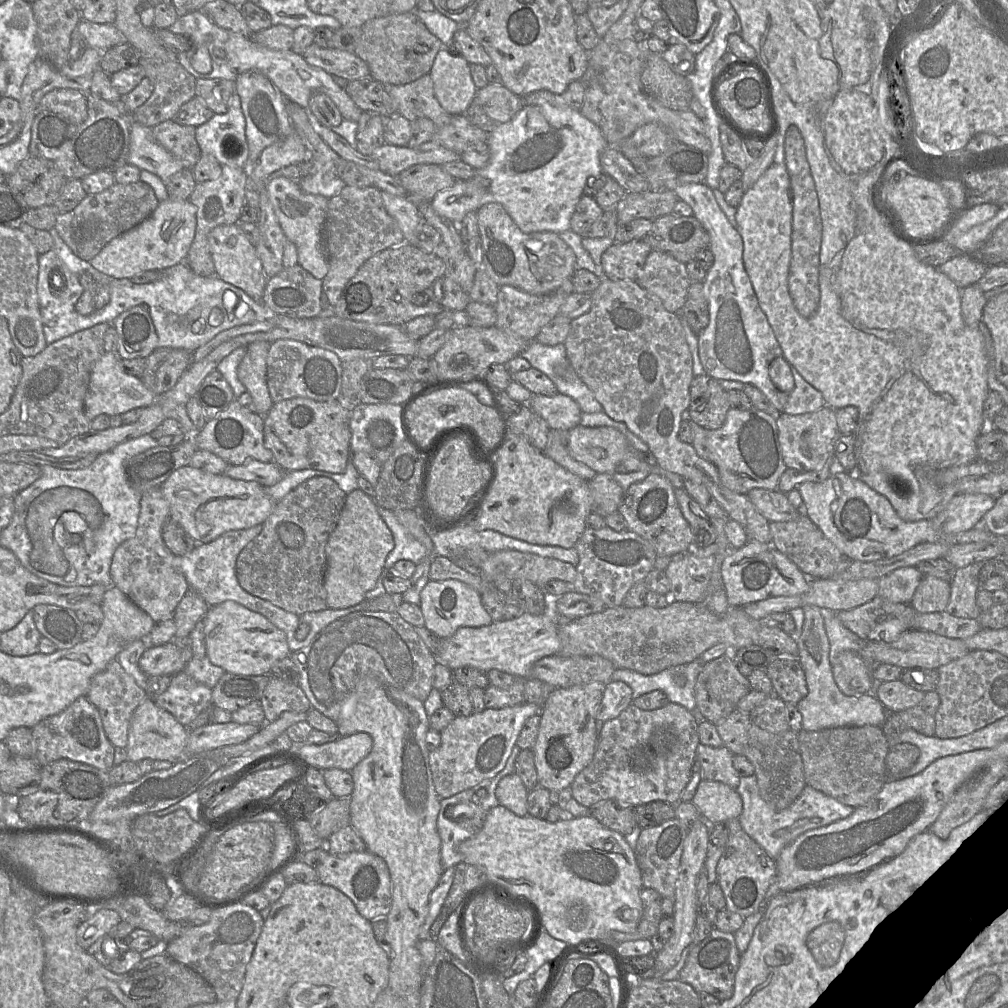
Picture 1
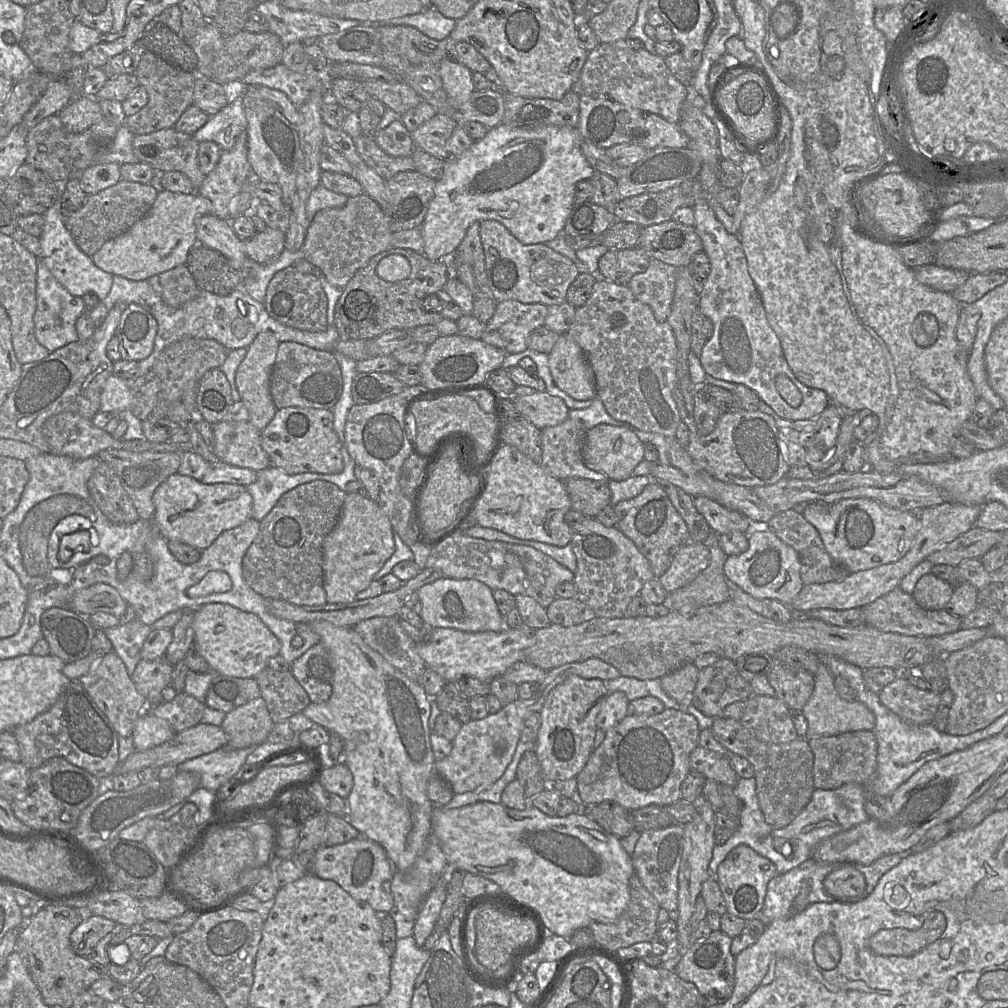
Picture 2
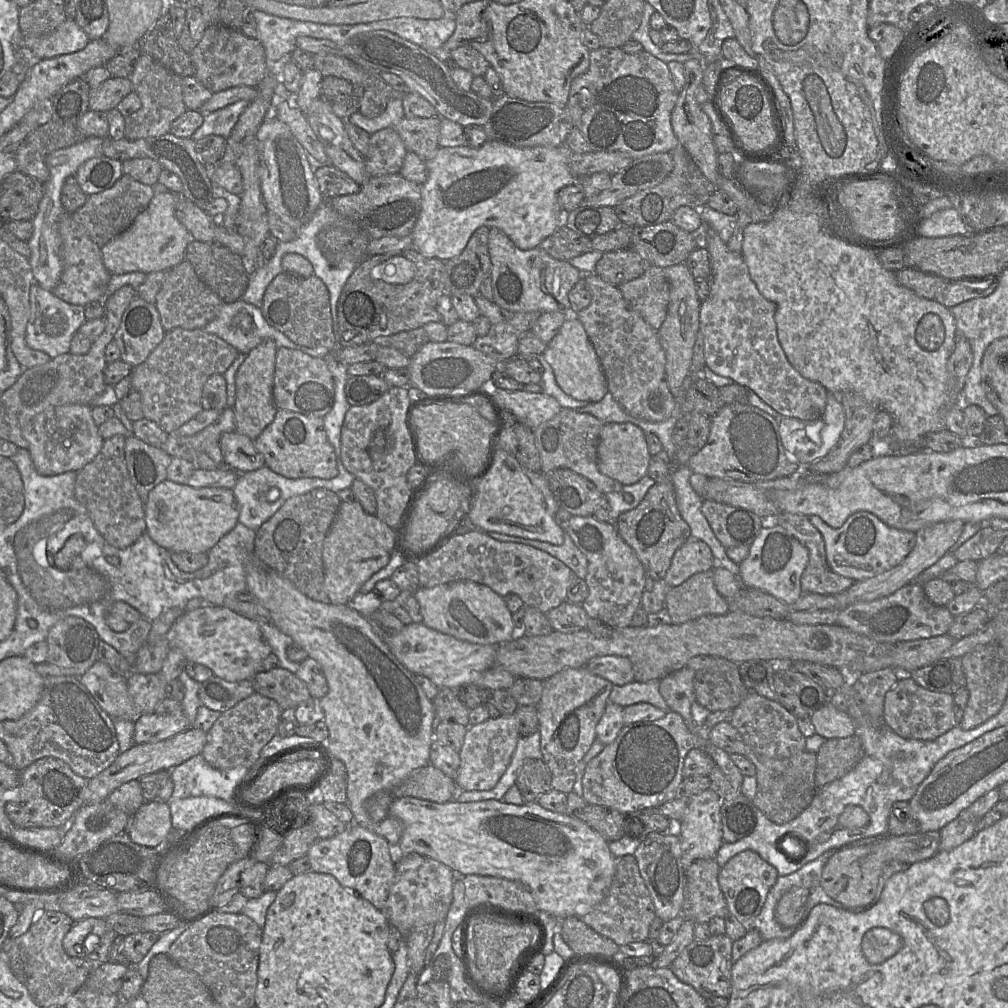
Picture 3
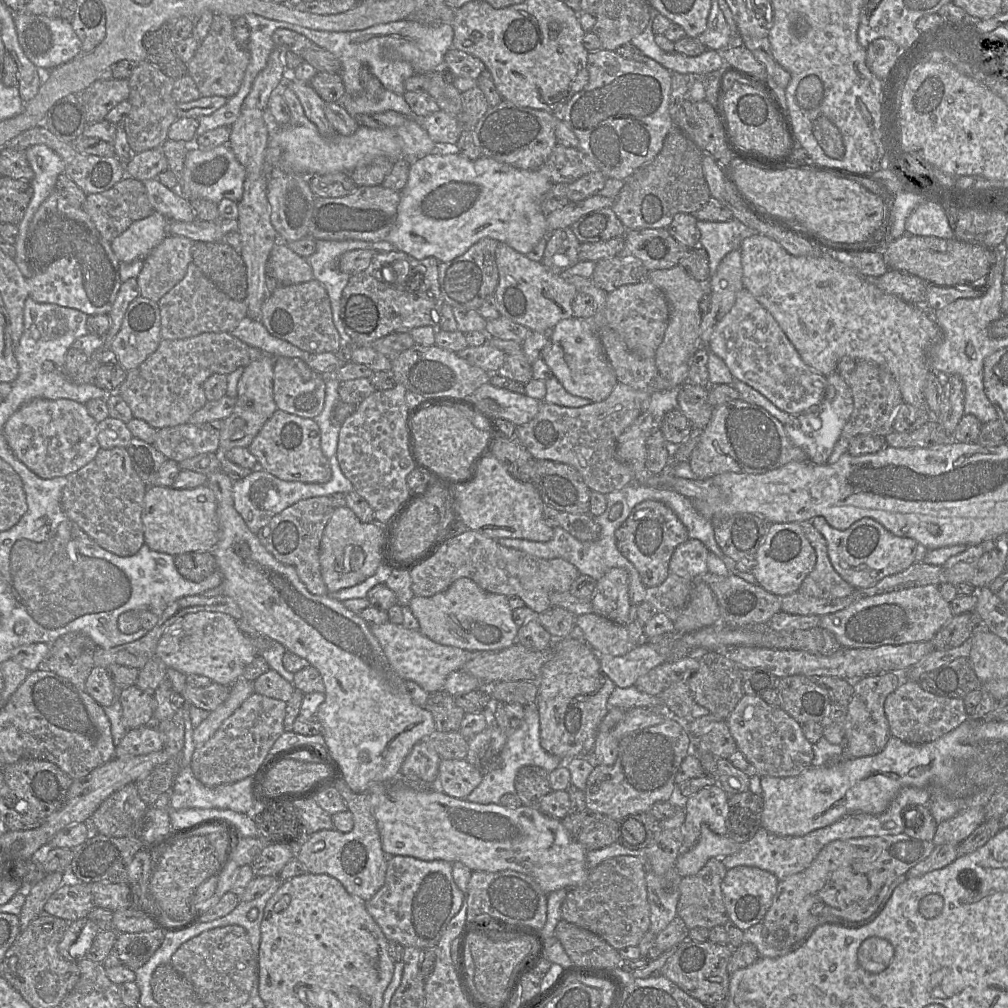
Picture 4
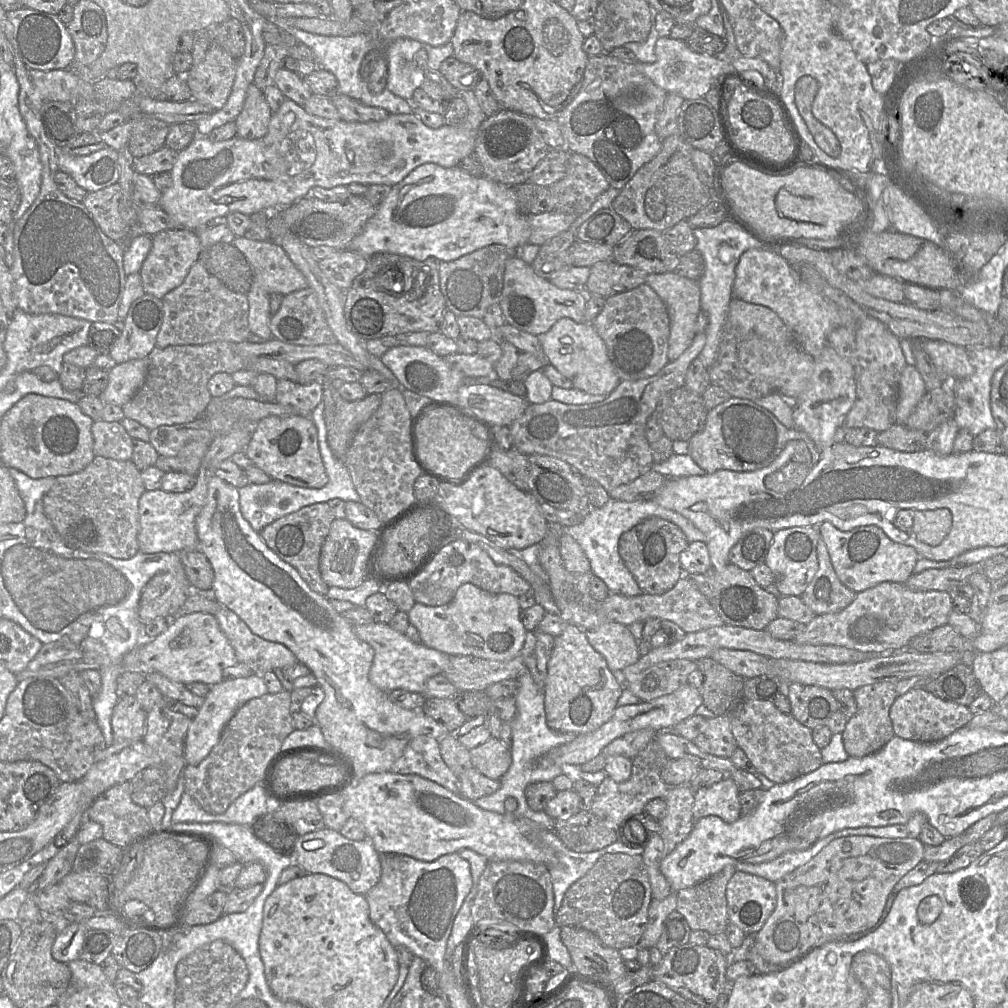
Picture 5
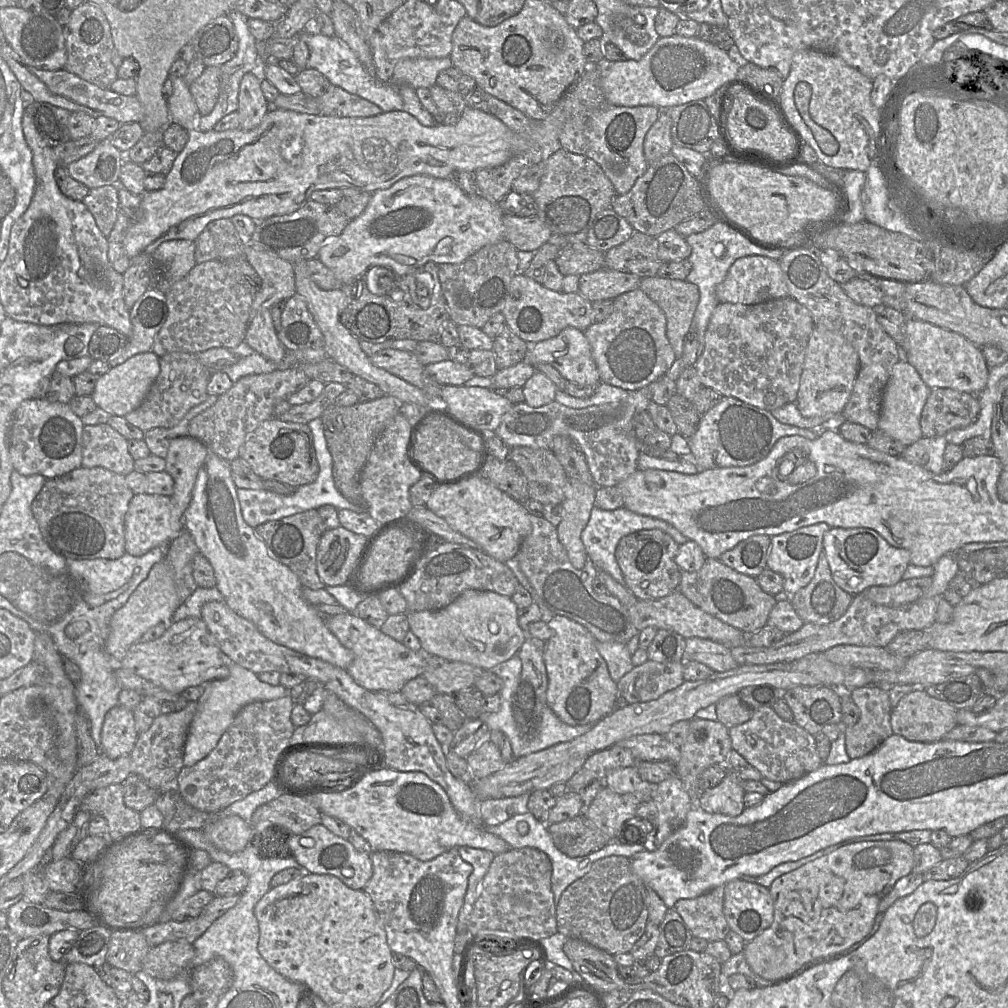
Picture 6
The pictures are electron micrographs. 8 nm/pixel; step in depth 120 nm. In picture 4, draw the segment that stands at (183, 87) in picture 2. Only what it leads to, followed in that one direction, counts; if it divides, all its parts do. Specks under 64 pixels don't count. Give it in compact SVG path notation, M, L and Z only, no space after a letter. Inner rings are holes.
M148 60L140 62L128 78L131 110L122 123L133 154L158 148L168 139L170 126L178 119L177 103L172 96L174 80Z

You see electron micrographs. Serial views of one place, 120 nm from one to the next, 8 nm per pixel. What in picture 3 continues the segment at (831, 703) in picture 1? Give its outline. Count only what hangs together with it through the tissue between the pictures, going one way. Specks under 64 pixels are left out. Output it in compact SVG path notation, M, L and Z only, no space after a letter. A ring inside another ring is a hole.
M830 702L816 710L810 716L810 720L815 733L825 739L844 738L855 733L855 724L849 714L838 710Z

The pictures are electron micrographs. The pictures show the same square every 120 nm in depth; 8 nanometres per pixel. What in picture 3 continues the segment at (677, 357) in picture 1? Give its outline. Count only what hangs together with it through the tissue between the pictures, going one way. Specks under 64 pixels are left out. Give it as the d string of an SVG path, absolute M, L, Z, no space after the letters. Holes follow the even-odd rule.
M583 274L591 292L589 306L575 314L583 324L607 381L608 392L631 416L652 422L662 422L672 416L676 399L671 394L666 377L666 355L659 339L659 331L649 325L637 312L629 309L619 287L602 280L597 274Z

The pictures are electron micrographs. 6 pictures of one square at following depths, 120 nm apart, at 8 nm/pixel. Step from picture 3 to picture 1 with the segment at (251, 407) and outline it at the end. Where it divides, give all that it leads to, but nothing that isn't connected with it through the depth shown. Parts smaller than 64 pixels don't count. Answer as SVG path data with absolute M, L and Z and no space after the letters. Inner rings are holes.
M255 341L246 348L246 354L240 362L237 370L239 381L251 395L256 413L265 416L273 402L267 386L267 355L270 342Z

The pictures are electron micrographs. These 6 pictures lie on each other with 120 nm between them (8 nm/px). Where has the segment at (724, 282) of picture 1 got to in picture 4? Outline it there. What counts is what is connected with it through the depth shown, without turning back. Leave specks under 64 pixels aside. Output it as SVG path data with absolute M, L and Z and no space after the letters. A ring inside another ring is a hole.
M745 288L737 293L732 309L714 328L707 349L725 362L735 379L750 385L790 415L808 411L819 405L824 398L826 376L805 364L774 317Z

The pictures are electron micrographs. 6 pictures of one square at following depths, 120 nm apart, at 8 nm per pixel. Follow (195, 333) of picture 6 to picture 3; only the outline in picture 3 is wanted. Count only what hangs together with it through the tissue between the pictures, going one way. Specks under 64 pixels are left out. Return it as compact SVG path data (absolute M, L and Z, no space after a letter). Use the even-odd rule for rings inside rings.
M184 259L180 264L165 272L165 277L156 296L155 307L166 333L175 328L203 329L218 316L222 300L199 279L189 261Z

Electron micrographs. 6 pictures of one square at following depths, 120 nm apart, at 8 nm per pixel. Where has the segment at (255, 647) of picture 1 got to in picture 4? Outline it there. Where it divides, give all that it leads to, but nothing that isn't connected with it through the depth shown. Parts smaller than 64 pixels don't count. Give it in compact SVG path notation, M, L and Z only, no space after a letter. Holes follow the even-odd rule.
M201 611L189 613L170 625L158 642L155 655L167 666L183 674L203 675L212 682L232 685L258 655L250 640L230 615Z

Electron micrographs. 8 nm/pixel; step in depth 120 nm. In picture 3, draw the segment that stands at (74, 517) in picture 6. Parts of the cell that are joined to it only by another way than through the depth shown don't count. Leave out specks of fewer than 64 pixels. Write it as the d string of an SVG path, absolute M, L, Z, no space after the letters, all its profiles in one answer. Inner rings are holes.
M115 435L104 440L96 457L76 474L74 496L86 509L103 539L118 549L134 544L146 532L144 505L131 482L124 453L126 437Z

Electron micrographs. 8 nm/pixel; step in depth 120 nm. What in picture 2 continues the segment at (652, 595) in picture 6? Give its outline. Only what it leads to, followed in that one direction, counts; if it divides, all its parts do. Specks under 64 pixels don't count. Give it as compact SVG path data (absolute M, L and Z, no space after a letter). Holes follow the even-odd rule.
M652 480L636 497L618 502L613 510L618 517L617 528L646 557L656 578L668 570L676 553L690 542L686 522L656 480Z

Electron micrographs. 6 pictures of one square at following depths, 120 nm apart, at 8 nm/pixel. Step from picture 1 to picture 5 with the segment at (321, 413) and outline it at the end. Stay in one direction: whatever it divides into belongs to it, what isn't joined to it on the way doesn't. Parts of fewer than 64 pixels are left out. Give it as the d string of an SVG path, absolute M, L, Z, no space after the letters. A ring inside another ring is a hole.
M269 416L255 424L255 431L245 449L253 465L272 480L303 487L319 489L328 483L328 475L320 455L317 428L310 417Z

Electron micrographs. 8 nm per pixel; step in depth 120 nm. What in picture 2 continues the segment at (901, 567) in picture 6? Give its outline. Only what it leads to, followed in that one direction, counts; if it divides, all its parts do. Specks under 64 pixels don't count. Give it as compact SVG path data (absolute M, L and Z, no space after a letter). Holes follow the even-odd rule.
M868 498L842 499L832 504L810 502L803 516L817 529L832 559L850 573L898 561L911 549L921 528L917 512L898 510Z

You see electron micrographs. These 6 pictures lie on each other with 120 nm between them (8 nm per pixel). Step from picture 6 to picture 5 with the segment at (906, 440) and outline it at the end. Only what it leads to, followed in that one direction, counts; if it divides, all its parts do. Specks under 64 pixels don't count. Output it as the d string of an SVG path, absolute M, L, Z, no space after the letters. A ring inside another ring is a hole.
M906 365L898 385L895 424L906 423L926 392L925 383L917 368L913 365Z

